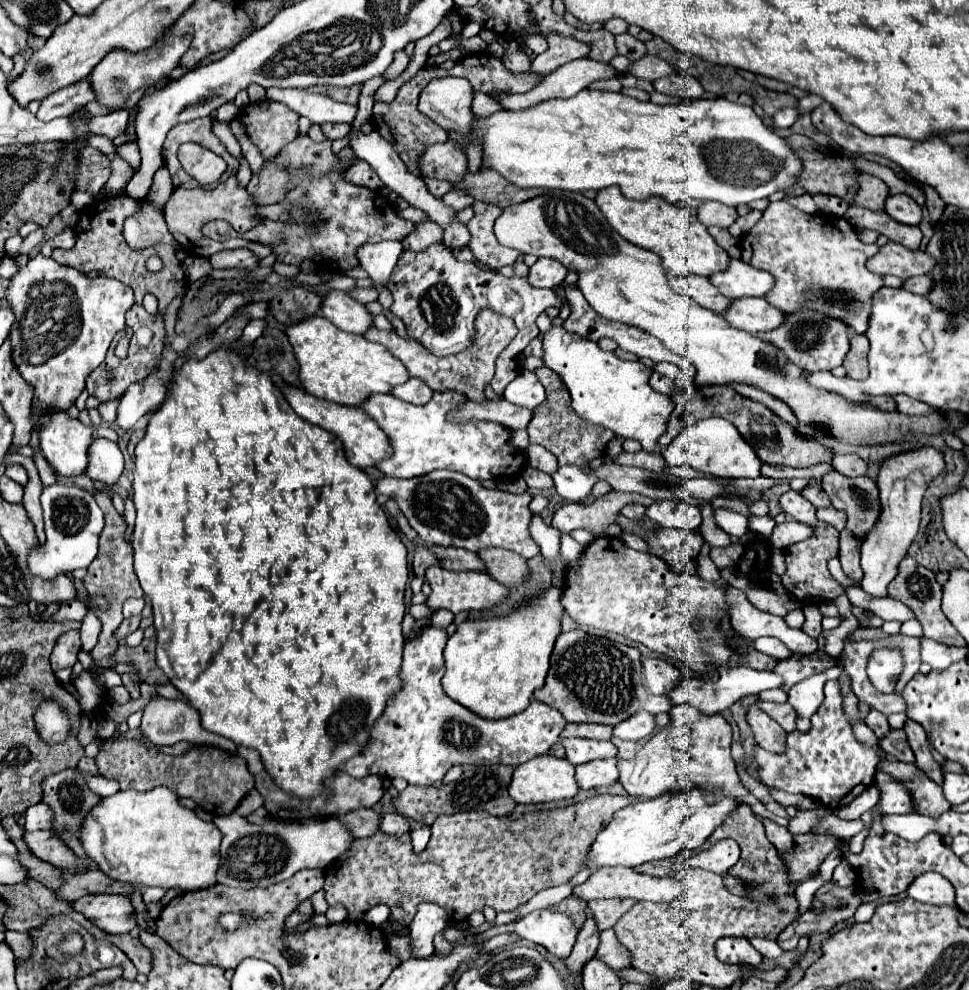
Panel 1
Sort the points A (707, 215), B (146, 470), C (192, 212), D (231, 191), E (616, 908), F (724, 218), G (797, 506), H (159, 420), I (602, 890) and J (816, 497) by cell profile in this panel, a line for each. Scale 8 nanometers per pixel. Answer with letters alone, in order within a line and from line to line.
A F
B H
C D
E
G
I
J

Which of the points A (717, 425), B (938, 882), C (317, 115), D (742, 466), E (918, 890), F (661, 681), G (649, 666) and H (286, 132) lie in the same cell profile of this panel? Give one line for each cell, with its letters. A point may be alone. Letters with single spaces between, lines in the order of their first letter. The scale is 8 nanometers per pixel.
A D
B E
C
F G
H

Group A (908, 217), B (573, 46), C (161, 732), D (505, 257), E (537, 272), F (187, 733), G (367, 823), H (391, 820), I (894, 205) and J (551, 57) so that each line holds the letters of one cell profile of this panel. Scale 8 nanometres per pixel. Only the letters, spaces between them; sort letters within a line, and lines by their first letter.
A I
B J
C F
D
E
G
H

